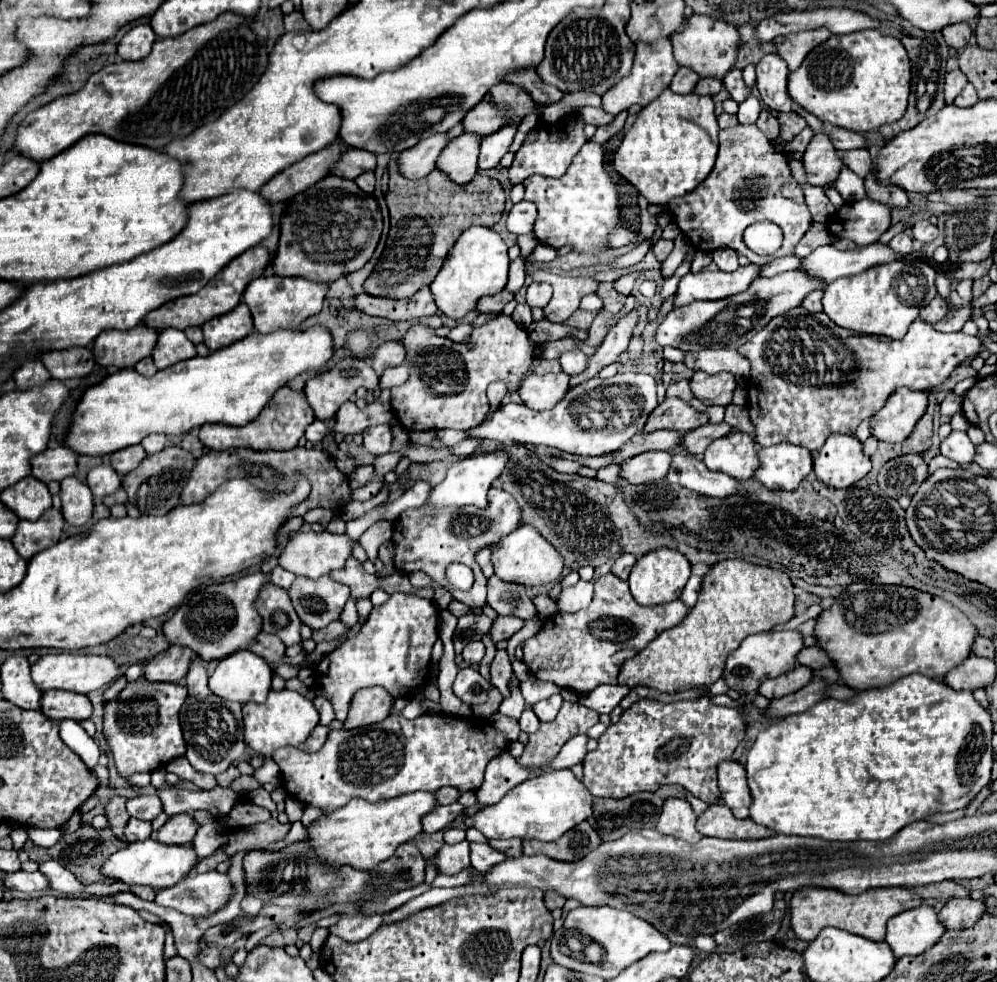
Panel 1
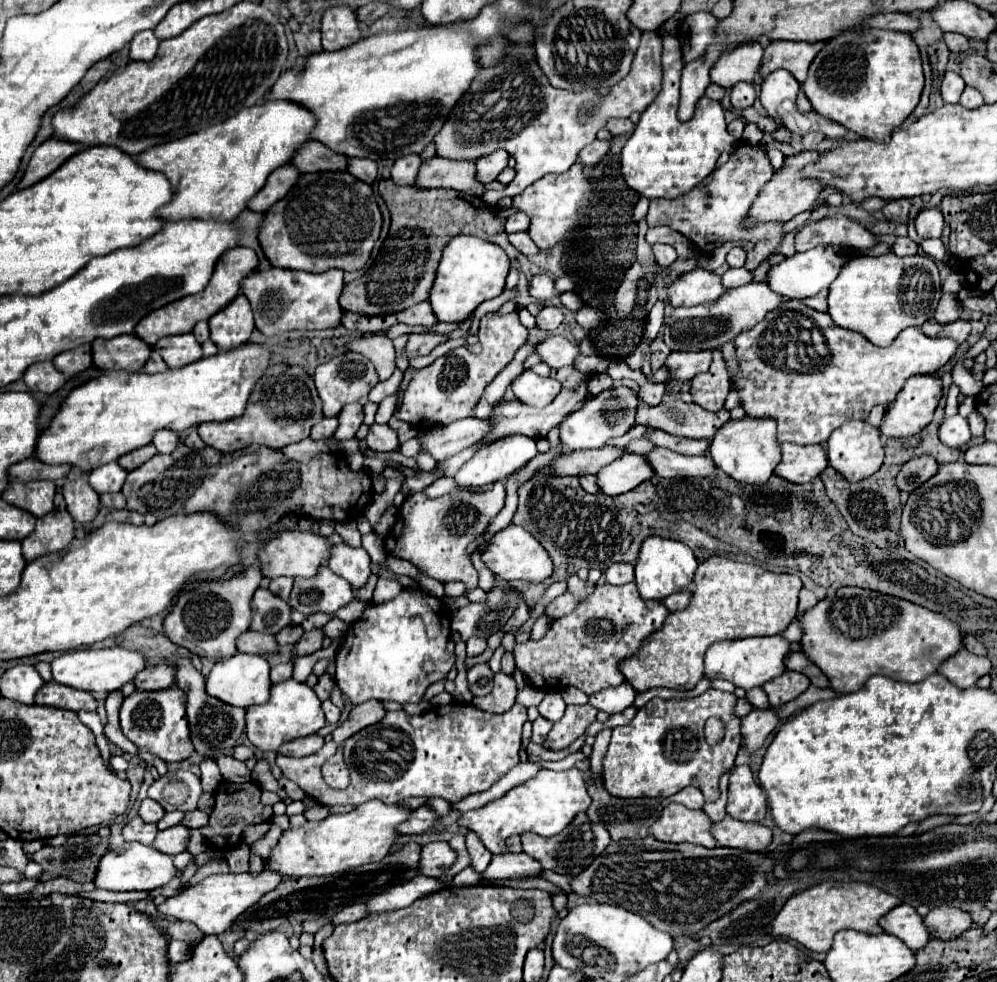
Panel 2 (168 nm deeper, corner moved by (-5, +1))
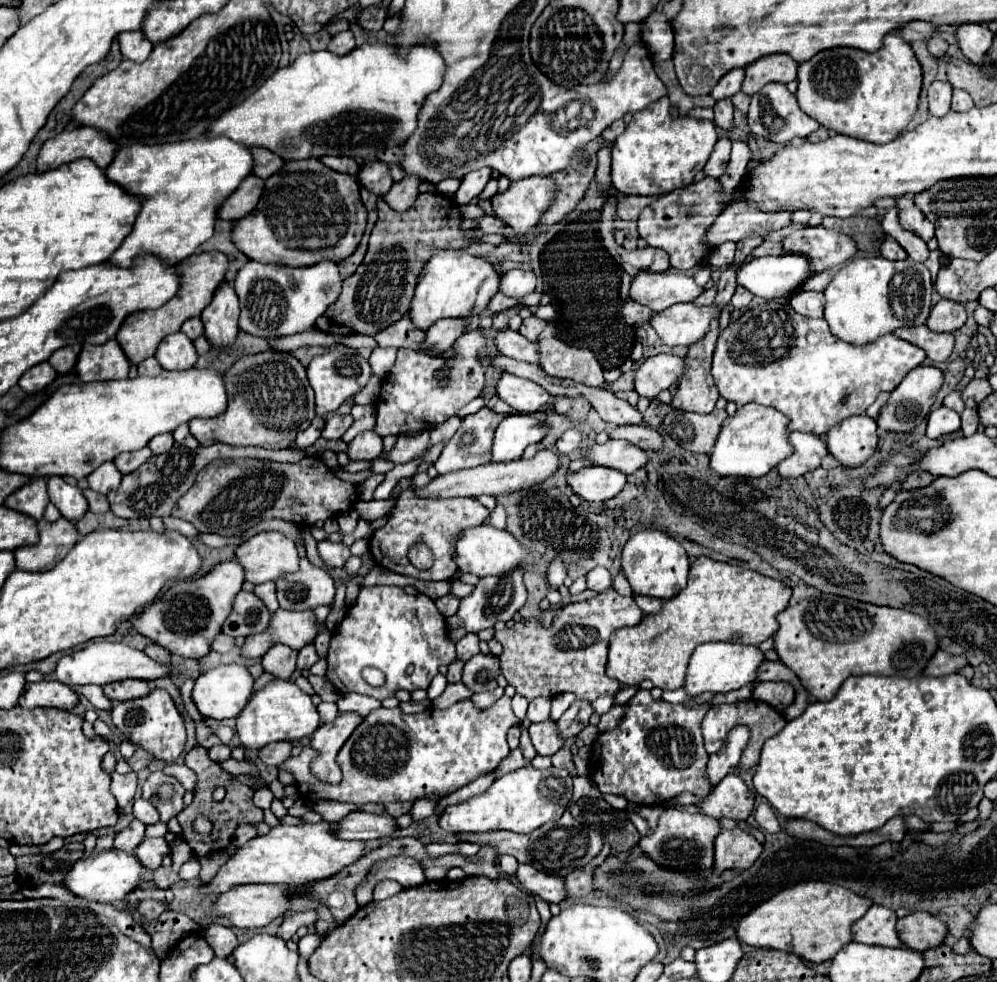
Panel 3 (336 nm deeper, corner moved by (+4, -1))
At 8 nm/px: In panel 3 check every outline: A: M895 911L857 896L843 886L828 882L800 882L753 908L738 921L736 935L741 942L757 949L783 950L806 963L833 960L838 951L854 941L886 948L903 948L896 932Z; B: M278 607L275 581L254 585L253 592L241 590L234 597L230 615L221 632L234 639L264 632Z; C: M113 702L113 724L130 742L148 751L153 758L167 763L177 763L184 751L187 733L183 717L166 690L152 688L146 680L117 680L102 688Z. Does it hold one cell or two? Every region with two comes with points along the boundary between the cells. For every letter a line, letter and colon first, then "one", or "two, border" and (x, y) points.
A: two, border (873, 904), (850, 927), (849, 932), (852, 940)
B: two, border (253, 591), (262, 602), (271, 613)
C: two, border (151, 687), (148, 693), (140, 697), (133, 697), (124, 701), (116, 700), (113, 703)

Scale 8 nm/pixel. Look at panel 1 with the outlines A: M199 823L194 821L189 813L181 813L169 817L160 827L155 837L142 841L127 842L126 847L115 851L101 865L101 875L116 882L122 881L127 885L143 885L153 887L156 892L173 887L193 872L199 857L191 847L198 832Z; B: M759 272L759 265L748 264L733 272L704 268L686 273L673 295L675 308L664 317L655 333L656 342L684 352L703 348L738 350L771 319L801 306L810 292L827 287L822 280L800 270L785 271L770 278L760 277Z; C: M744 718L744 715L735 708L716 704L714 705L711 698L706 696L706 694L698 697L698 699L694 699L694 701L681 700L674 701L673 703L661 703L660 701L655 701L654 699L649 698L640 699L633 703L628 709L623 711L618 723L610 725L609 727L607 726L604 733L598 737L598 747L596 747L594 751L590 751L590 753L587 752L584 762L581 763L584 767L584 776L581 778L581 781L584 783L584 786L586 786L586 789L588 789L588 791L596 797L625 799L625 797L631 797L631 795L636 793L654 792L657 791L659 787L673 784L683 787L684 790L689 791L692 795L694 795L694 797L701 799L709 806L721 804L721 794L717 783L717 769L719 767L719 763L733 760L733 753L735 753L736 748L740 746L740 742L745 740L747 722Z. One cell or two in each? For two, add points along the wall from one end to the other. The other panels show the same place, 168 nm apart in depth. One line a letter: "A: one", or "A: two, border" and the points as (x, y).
A: two, border (155, 837), (159, 842), (166, 844), (185, 844), (190, 846)
B: two, border (759, 276), (744, 290), (736, 294), (718, 299), (697, 299), (675, 308)
C: one

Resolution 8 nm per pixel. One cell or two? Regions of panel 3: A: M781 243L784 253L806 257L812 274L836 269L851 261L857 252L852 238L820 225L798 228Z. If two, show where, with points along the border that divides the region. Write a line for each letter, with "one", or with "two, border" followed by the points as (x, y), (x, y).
A: one

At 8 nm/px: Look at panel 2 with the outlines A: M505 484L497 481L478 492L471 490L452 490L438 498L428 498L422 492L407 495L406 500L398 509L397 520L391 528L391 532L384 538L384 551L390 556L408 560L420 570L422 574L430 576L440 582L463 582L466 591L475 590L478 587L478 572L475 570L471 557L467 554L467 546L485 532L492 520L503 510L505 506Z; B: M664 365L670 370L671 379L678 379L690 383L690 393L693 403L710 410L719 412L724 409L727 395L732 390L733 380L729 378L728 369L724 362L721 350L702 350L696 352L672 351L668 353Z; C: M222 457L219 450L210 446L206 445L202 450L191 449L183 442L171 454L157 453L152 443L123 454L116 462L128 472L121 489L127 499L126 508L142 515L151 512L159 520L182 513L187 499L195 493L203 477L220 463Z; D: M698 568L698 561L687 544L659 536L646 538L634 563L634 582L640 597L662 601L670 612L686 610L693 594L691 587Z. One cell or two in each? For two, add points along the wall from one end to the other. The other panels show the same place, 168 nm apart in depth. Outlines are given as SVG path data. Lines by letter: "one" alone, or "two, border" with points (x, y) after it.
A: one
B: two, border (714, 351), (709, 368), (704, 372), (698, 373), (689, 382)
C: two, border (157, 453), (142, 464), (128, 473)
D: two, border (690, 590), (676, 591), (661, 600)

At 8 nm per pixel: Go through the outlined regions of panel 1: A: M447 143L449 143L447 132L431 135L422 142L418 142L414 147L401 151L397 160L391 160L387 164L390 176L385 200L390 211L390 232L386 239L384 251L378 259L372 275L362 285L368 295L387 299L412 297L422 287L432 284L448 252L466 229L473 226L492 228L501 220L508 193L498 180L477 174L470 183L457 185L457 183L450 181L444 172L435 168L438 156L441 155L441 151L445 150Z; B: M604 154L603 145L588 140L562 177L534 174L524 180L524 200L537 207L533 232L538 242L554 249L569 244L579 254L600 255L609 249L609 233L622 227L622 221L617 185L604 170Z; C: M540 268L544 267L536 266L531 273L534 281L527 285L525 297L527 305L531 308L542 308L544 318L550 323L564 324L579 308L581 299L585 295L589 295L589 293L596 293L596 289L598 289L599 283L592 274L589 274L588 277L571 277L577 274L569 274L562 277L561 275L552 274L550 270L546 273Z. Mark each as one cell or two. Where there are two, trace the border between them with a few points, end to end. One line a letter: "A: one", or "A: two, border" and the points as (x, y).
A: two, border (397, 160), (399, 172), (411, 179), (421, 178), (435, 168)
B: one
C: two, border (534, 280), (546, 281), (552, 288), (551, 297), (542, 308)

